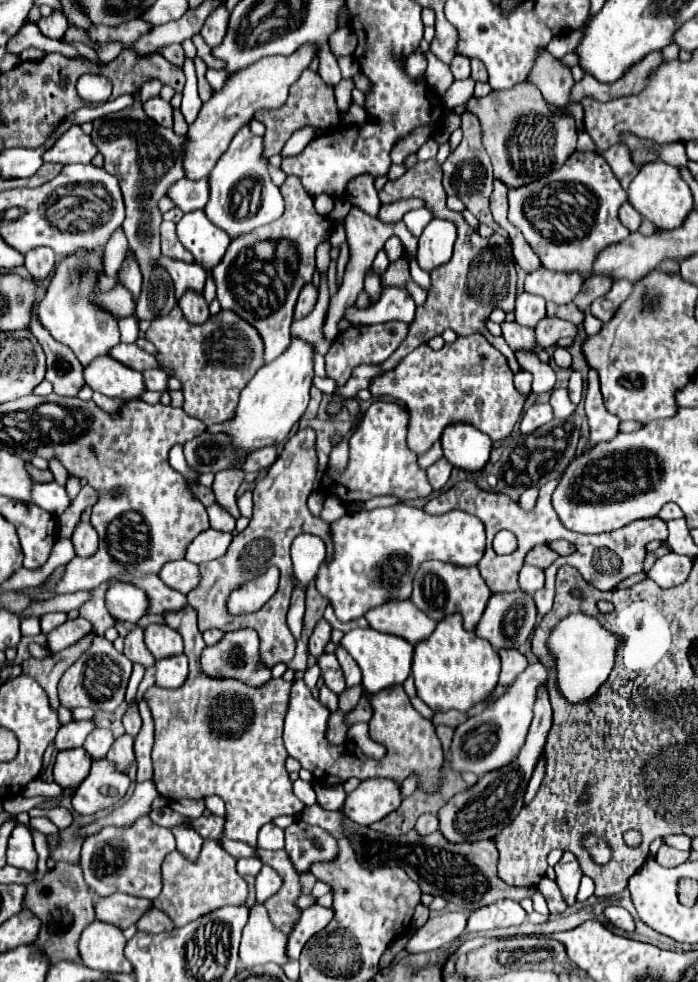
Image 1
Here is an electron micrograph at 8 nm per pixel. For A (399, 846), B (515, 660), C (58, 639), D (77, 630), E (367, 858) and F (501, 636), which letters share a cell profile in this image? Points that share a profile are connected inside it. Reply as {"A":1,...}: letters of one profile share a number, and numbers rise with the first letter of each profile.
{"A":1,"B":2,"C":3,"D":3,"E":1,"F":4}

